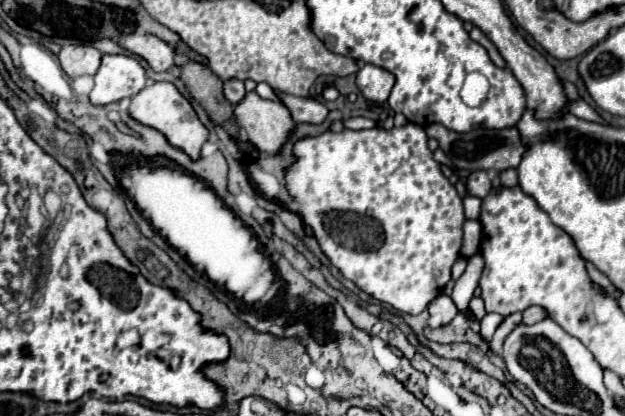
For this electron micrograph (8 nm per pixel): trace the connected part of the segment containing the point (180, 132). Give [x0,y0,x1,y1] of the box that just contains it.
[130,83,208,159]

